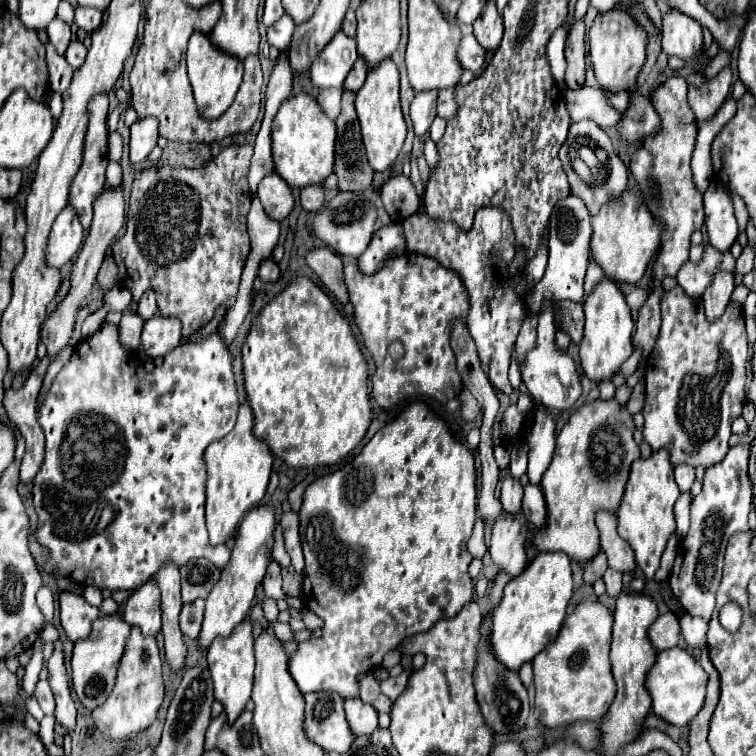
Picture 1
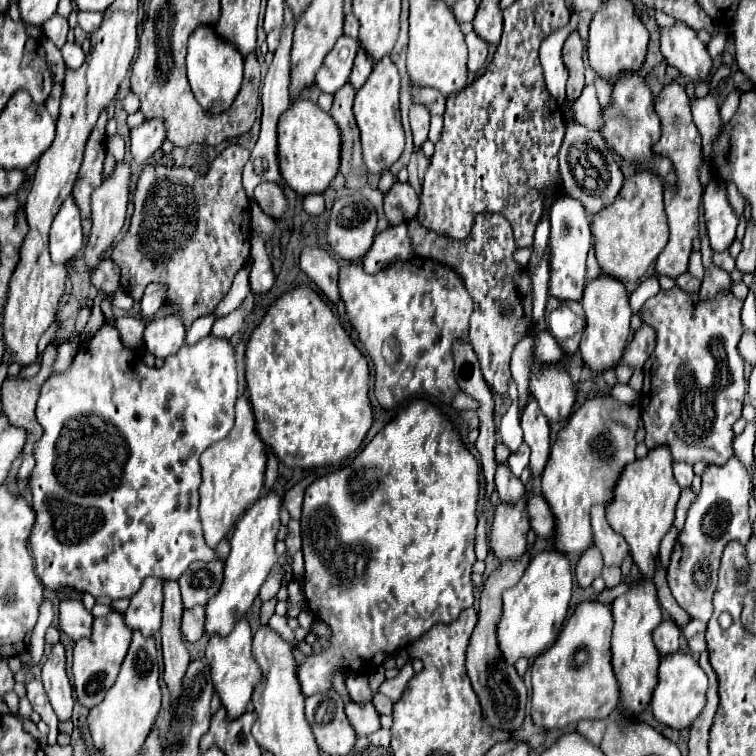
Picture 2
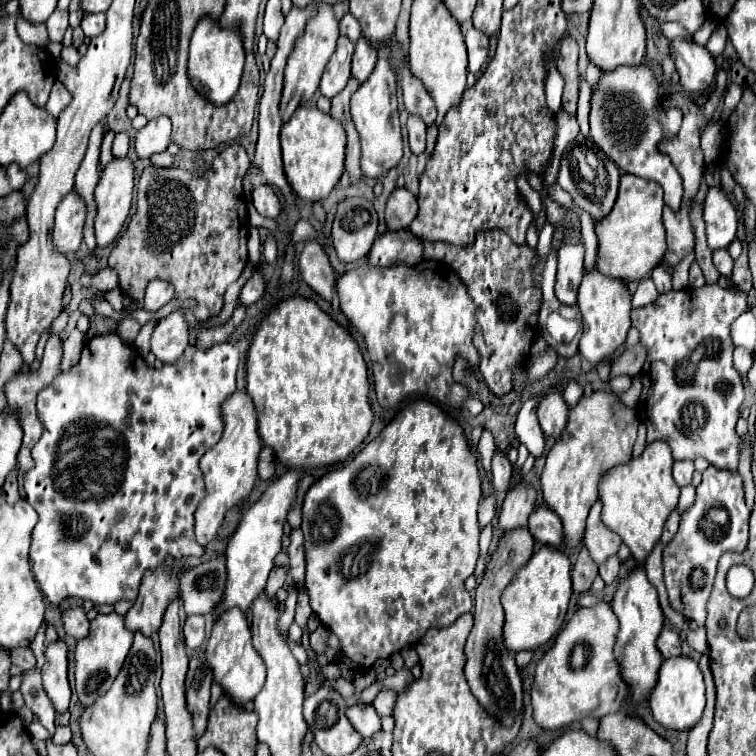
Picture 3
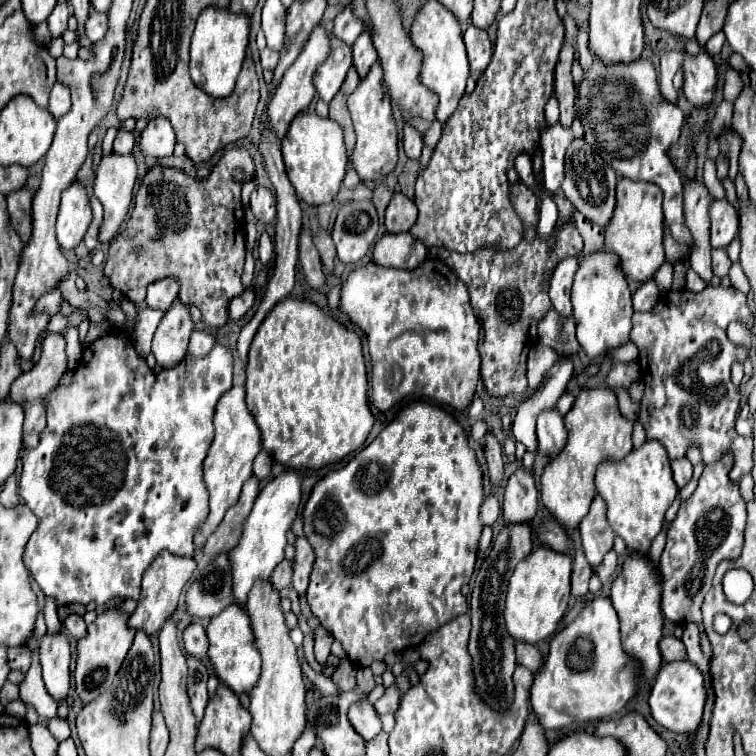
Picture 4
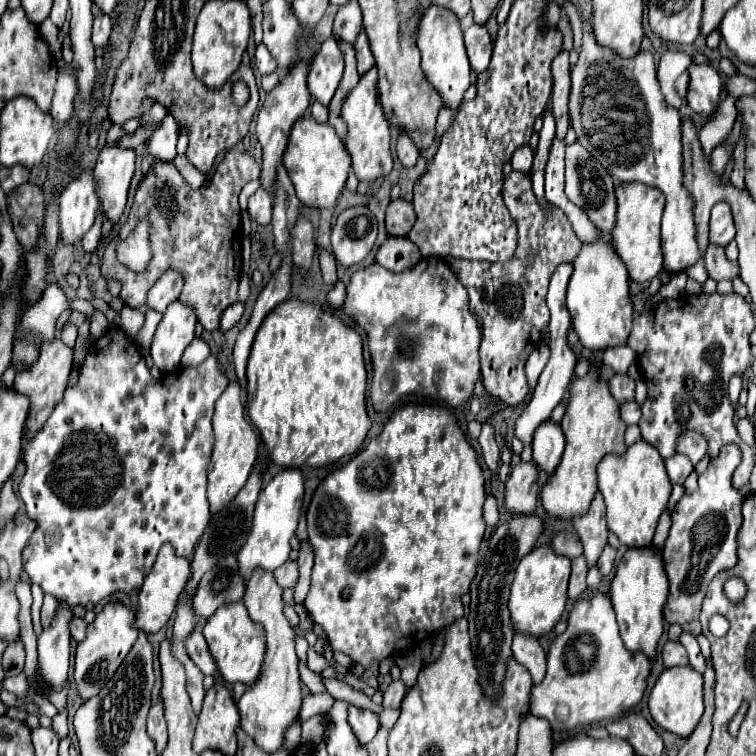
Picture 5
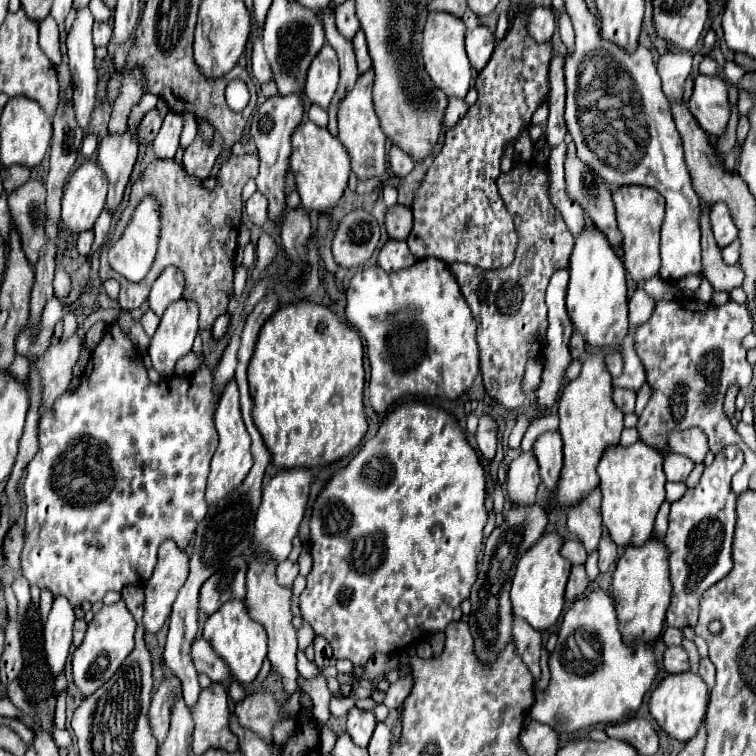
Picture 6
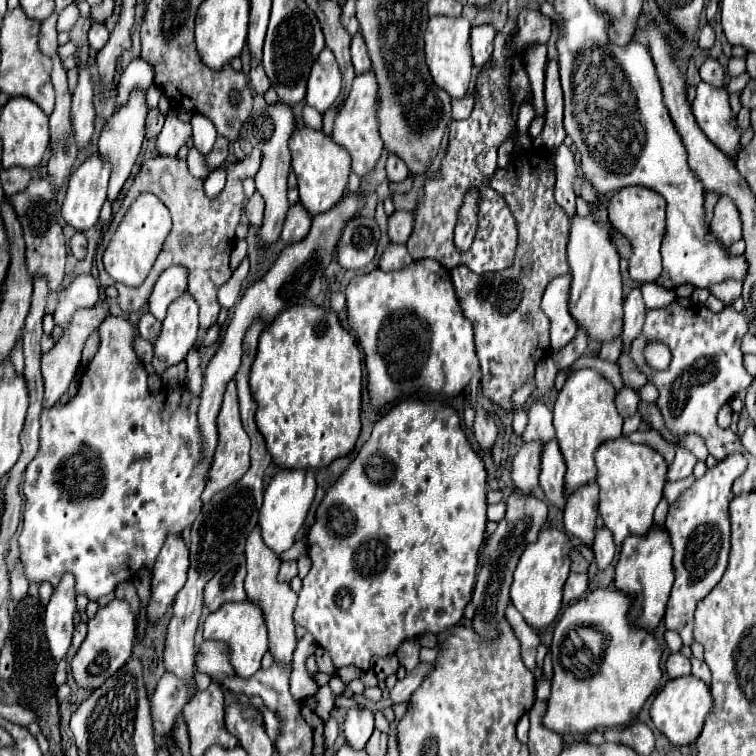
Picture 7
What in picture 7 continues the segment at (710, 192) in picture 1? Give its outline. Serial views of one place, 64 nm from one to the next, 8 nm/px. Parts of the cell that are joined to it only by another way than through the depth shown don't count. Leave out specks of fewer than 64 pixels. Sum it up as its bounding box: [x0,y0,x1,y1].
[710,196,742,248]

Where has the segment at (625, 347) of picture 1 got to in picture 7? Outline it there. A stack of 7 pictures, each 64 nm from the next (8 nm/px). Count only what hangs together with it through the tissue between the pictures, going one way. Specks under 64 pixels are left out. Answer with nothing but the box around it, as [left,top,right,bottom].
[568,202,622,342]

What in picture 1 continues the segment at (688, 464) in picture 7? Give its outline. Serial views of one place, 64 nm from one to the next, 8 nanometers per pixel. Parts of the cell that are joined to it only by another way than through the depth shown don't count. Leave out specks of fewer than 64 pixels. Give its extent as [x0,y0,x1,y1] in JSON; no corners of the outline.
[674,464,694,492]

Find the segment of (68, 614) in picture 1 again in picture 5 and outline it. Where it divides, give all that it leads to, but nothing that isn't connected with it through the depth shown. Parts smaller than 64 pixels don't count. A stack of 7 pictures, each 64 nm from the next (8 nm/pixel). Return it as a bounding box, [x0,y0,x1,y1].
[70,618,86,642]

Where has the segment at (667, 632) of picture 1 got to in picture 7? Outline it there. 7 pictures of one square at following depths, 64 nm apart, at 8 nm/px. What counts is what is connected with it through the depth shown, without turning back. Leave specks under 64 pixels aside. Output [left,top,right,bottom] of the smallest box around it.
[666,652,690,678]

